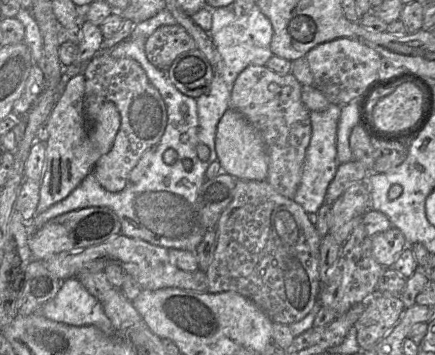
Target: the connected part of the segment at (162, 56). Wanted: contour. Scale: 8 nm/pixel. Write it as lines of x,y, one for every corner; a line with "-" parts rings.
178,24
160,26
145,43
148,61
165,72
177,57
196,48
192,36

